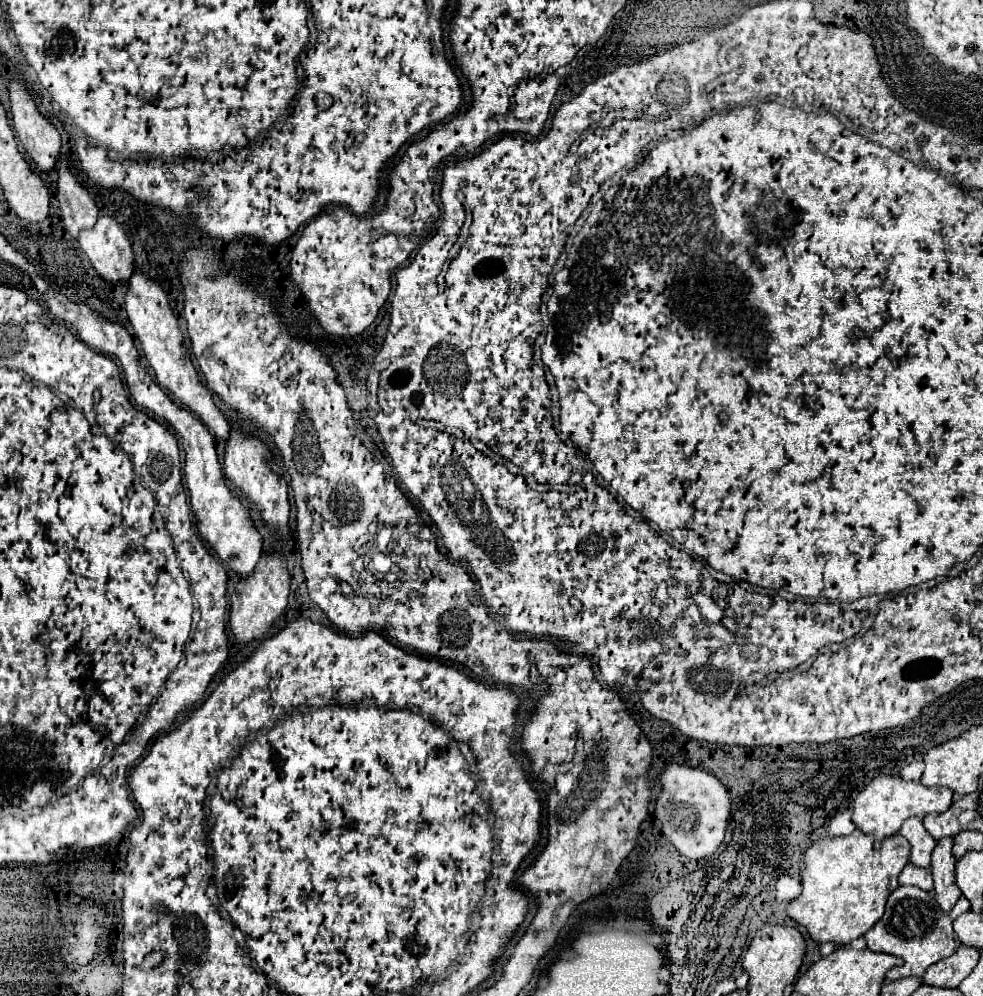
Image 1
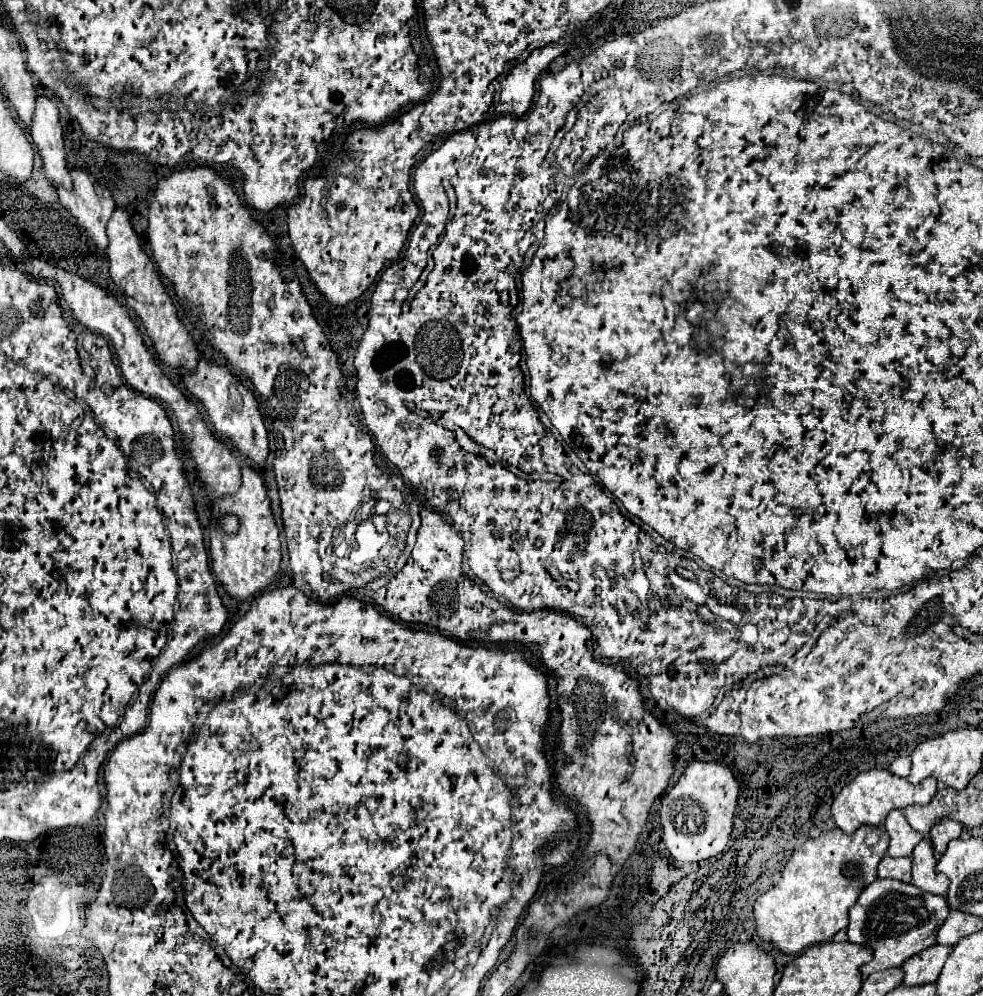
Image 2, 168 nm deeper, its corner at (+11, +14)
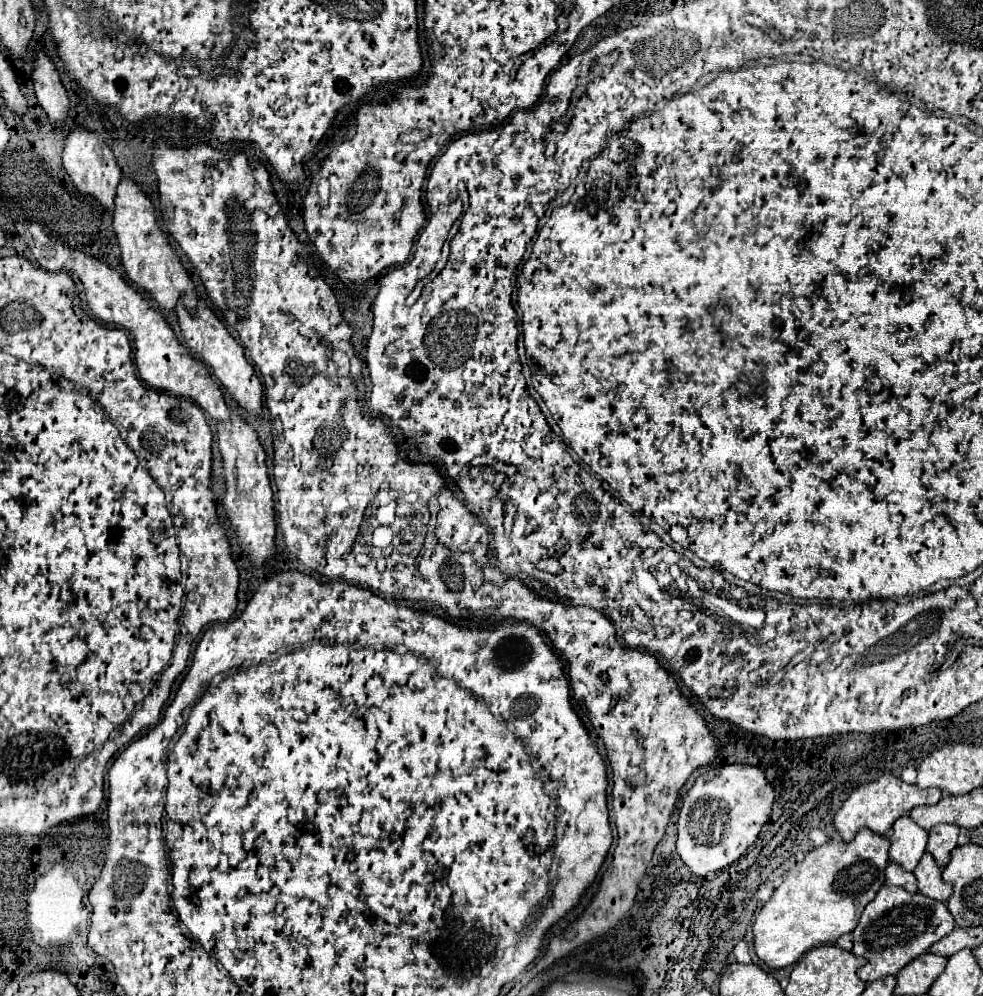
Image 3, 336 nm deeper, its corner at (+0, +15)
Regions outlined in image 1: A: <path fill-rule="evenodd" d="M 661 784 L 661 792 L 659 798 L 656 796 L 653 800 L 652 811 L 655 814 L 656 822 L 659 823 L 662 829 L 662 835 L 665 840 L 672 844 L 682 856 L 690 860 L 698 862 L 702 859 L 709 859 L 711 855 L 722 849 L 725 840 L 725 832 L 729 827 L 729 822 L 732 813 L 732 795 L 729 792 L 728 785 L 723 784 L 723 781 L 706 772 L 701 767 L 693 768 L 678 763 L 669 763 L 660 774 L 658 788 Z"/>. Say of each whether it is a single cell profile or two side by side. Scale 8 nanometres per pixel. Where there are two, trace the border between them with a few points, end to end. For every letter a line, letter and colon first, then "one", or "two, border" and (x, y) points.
A: one

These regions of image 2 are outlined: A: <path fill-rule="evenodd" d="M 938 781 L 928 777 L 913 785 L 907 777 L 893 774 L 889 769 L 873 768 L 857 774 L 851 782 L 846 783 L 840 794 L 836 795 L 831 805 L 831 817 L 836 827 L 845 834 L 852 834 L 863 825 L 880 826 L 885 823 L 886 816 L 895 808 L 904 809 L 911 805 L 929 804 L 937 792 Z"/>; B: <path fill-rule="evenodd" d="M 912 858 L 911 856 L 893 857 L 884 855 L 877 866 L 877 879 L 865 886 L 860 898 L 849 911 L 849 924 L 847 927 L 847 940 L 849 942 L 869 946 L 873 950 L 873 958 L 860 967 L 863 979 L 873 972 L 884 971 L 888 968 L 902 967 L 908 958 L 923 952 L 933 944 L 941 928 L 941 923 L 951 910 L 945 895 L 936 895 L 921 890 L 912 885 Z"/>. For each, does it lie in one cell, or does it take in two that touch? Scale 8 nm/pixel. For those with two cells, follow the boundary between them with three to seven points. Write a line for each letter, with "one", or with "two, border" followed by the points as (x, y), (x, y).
A: one
B: two, border (877, 878), (893, 877), (910, 883)

